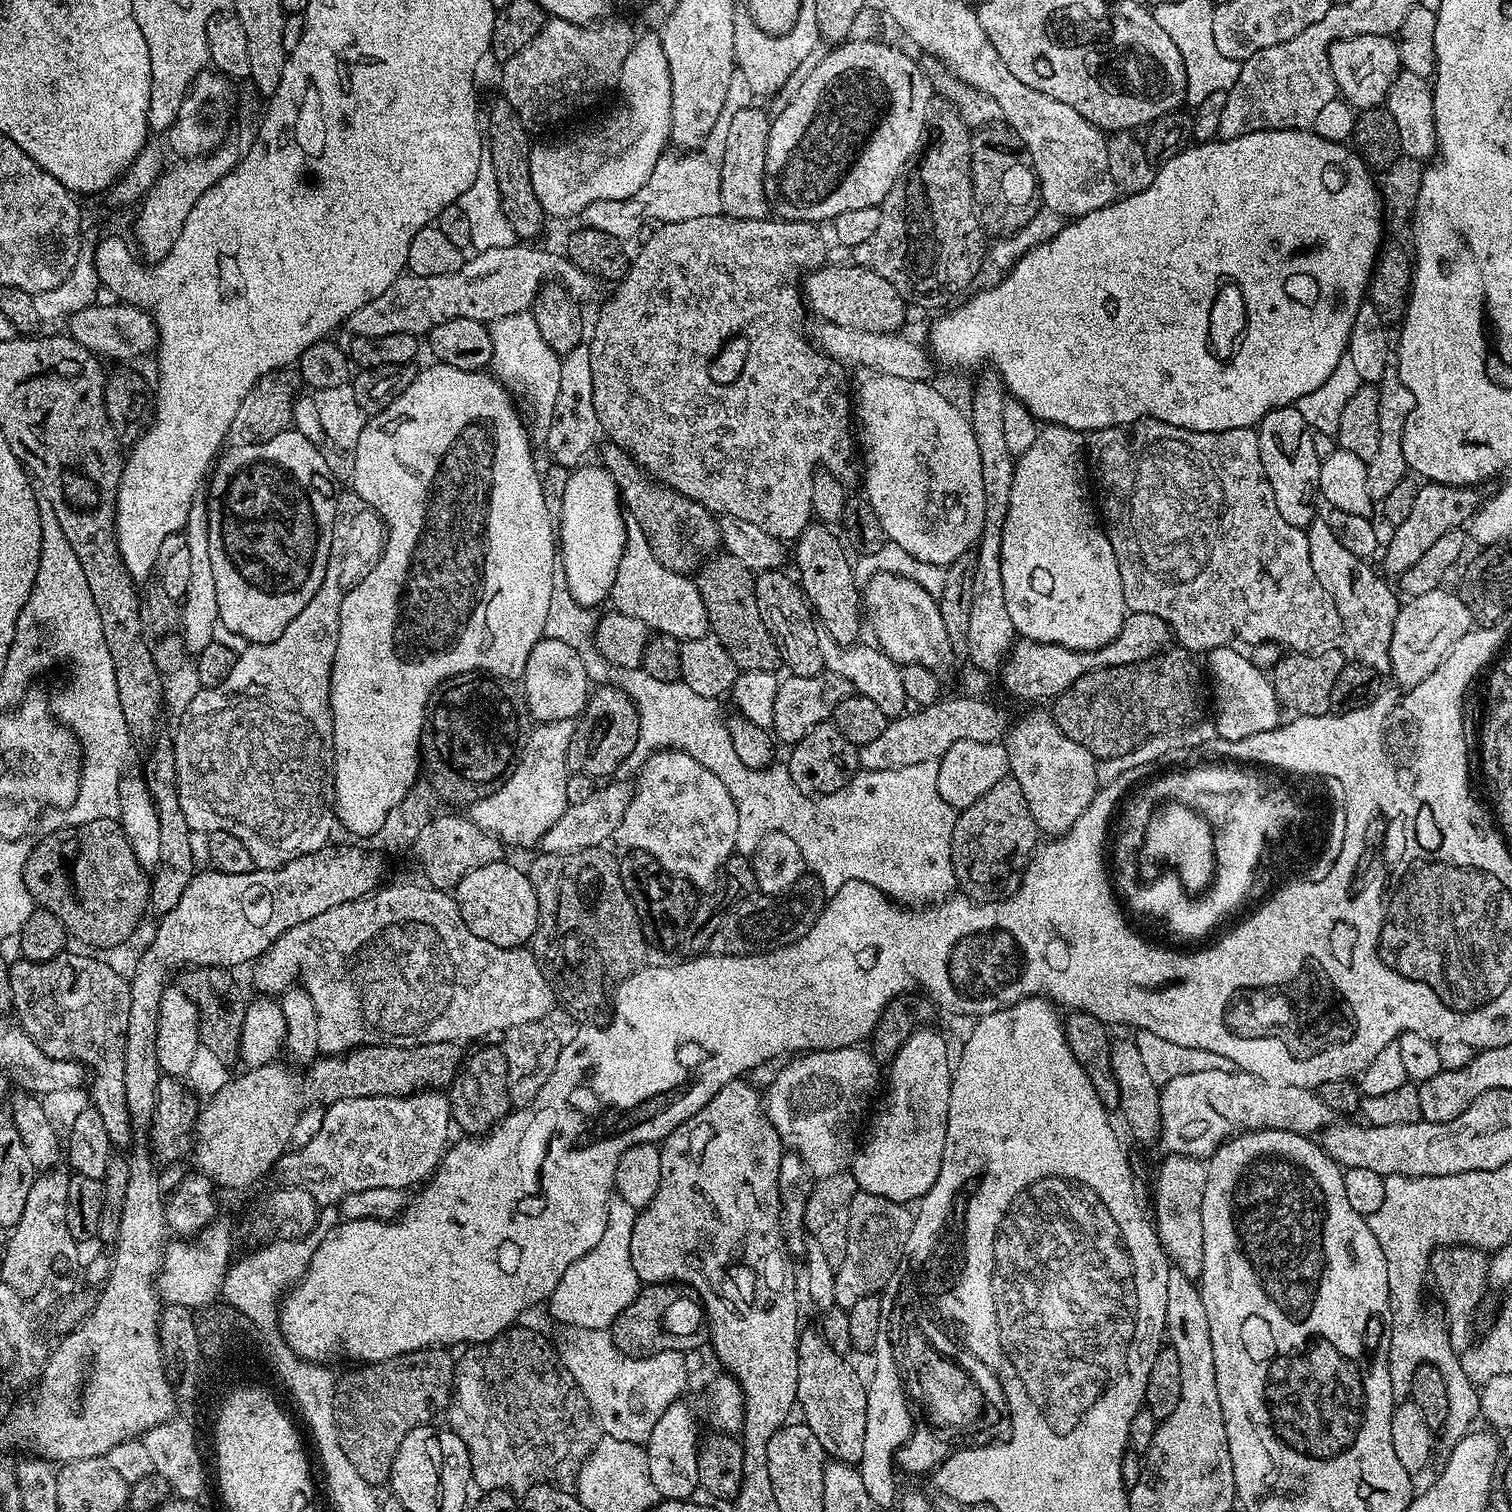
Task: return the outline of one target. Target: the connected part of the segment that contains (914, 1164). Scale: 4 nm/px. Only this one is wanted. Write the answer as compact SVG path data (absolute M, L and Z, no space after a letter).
M921 1026L908 1037L908 1040L896 1052L895 1056L891 1057L892 1073L887 1073L886 1084L888 1080L888 1097L884 1100L884 1105L880 1108L880 1113L876 1116L876 1121L872 1124L872 1133L868 1136L868 1141L859 1145L858 1151L852 1158L850 1171L852 1177L856 1179L856 1187L861 1192L869 1192L875 1196L881 1196L887 1200L893 1200L899 1204L907 1205L908 1200L913 1202L919 1201L930 1190L930 1186L934 1186L934 1182L940 1173L942 1166L942 1150L946 1146L946 1122L948 1121L948 1111L950 1110L950 1090L952 1089L952 1078L954 1075L954 1064L950 1059L948 1061L948 1044L944 1041L944 1036L940 1032L935 1032L932 1026Z

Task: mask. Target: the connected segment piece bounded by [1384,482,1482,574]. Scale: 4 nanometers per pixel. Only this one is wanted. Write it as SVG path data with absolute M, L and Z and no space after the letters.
M1424 482L1416 489L1414 506L1410 509L1410 515L1406 522L1395 525L1392 541L1384 552L1384 568L1393 574L1405 572L1442 538L1450 530L1467 525L1477 508L1481 507L1482 496L1479 496L1477 489L1472 486L1457 486L1455 484L1433 484Z

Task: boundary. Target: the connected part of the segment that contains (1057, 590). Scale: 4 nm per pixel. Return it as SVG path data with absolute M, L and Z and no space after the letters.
M1061 424L1041 427L1033 445L1016 460L1014 478L1010 486L1010 508L1006 510L1006 522L1002 526L1002 587L1006 590L1006 610L1010 610L1010 622L1014 622L1017 633L1025 640L1042 644L1057 644L1079 652L1097 652L1106 646L1122 630L1126 609L1122 594L1122 574L1118 574L1118 558L1114 558L1114 546L1104 533L1104 525L1098 515L1097 505L1090 495L1090 472L1086 467L1086 436Z

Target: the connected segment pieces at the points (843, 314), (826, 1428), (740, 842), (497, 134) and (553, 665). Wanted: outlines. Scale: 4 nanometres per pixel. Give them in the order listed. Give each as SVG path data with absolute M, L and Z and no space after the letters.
M849 262L811 272L803 277L802 296L811 311L813 308L822 319L828 320L824 322L837 328L854 328L857 332L899 333L903 329L900 327L904 324L904 297L871 266Z
M801 1331L798 1342L798 1394L796 1403L798 1412L801 1412L803 1423L814 1430L814 1438L822 1442L822 1450L833 1461L859 1465L864 1457L862 1446L866 1446L866 1402L868 1401L868 1389L865 1381L860 1381L860 1376L828 1345L828 1340L824 1336L819 1336L816 1332Z
M643 667L638 668L622 668L615 673L615 683L624 689L632 705L636 708L636 712L640 716L640 725L638 726L638 738L636 745L632 751L632 756L637 761L643 762L657 750L672 749L677 752L685 752L690 754L690 758L694 758L698 762L702 762L702 766L706 766L706 770L710 770L714 774L718 774L718 778L722 778L722 786L726 786L726 790L730 790L730 798L734 798L734 806L738 810L738 834L736 835L736 852L740 854L751 854L756 851L760 844L761 838L767 836L769 832L781 832L794 840L798 846L798 850L802 854L805 865L820 879L820 884L824 888L828 888L829 893L839 890L844 884L848 884L851 880L858 882L866 882L870 886L874 886L878 891L884 893L889 898L897 898L896 896L936 896L932 898L944 898L953 891L952 888L956 884L957 877L954 875L951 862L951 834L954 831L954 824L957 813L945 802L942 794L938 792L938 770L939 763L936 760L927 760L926 762L918 762L918 766L902 766L898 770L874 770L866 772L857 771L852 779L848 781L845 788L839 788L837 792L831 792L829 796L805 796L803 792L798 790L798 786L794 786L794 782L790 778L787 767L771 766L762 769L751 769L738 758L731 742L731 734L725 721L721 718L720 712L716 709L717 701L711 696L703 696L702 694L694 694L691 684L683 682L662 682L658 678L654 678L650 673L645 672Z
M497 100L497 104L488 112L488 124L486 120L486 153L493 158L494 176L500 191L501 205L510 226L517 237L536 236L544 220L546 221L546 214L538 202L538 194L534 194L534 182L530 182L530 143L528 144L527 140L530 128L522 122L522 118L518 118L518 114L509 106L507 100Z
M542 638L526 658L522 677L522 696L533 721L544 723L559 720L575 721L584 711L590 695L590 681L582 666L582 658L566 642Z

